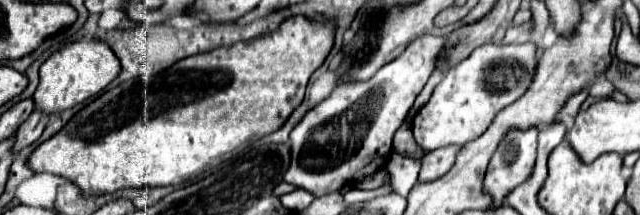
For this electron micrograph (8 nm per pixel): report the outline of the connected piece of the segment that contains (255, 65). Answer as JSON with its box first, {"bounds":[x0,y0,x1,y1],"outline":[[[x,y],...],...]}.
{"bounds":[29,16,333,194],"outline":[[[291,16],[279,26],[279,30],[261,38],[179,60],[155,76],[155,86],[151,86],[151,90],[147,90],[147,86],[143,90],[139,84],[125,82],[87,104],[59,134],[43,142],[31,154],[29,168],[33,168],[33,172],[65,176],[85,194],[183,184],[233,154],[239,154],[259,138],[279,130],[303,102],[307,82],[329,56],[333,42],[333,22],[325,24],[307,16]]]}

